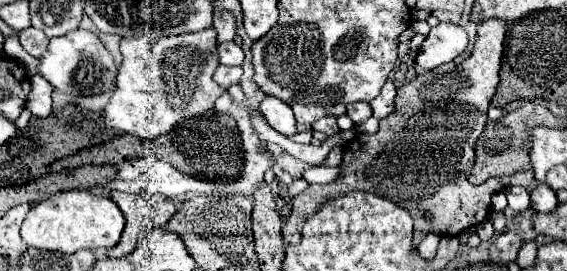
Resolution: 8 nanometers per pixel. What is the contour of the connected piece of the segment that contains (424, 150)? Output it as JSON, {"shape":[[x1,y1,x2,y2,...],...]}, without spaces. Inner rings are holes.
{"shape":[[496,18,484,20,478,24,478,40,474,44,472,54,456,70,446,72,446,74,424,72,424,74,416,76,412,82,406,82,404,86,400,86,396,100,394,100,394,112,380,120,378,132,376,134,360,134,344,146,342,164,338,166,340,176,330,184,310,184,304,192,300,192,292,200,290,218,288,218,286,226,282,228,284,242,298,244,304,222,314,214,314,210,326,198,342,196,342,194,354,192,354,190,372,192,372,194,388,198,390,202,408,210,410,216,414,218,414,246,418,246,420,240,428,232,436,232,438,236,446,236,446,234,456,236,456,234,462,234,464,230,468,230,470,226,484,222,486,216,490,214,490,196,498,190,504,190,514,184,524,186,526,190,534,190,538,186,538,182,534,178,534,170,522,170,522,172,516,172,516,174,512,174,508,178,500,178,500,180,486,180,480,186,474,186,466,180,466,176,472,168,472,162,474,162,474,144,476,144,478,136,482,134,482,128,488,122,486,112,488,112,490,100,496,92,496,86,500,82,498,72,500,72,500,62,502,62,502,54,504,54,504,40,506,40,506,22,496,20],[424,214,430,214,434,218,434,222,424,224]]}

